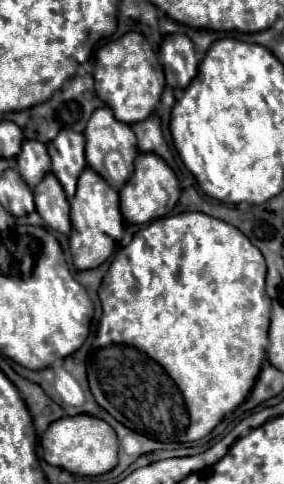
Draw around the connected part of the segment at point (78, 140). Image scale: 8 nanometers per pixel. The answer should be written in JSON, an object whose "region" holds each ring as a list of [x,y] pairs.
{"region":[[[64,128],[52,142],[46,144],[52,158],[52,172],[66,190],[66,196],[72,198],[76,192],[76,182],[80,172],[86,168],[84,160],[84,136],[70,128]]]}

